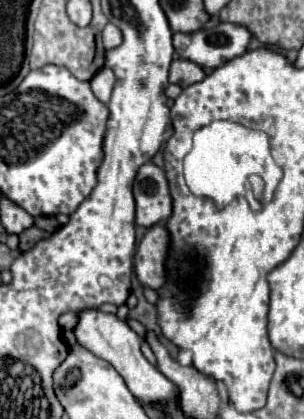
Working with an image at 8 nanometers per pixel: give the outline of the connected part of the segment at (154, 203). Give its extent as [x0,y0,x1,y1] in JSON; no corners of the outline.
[134,162,172,228]

